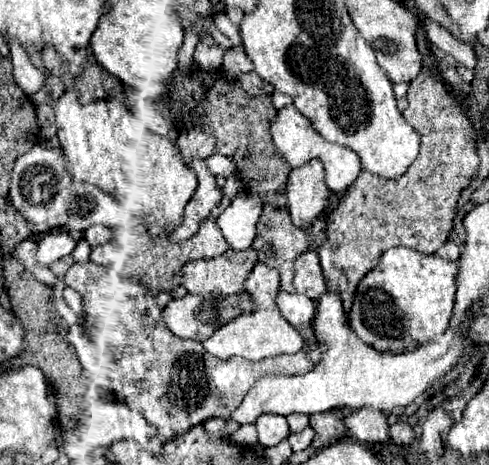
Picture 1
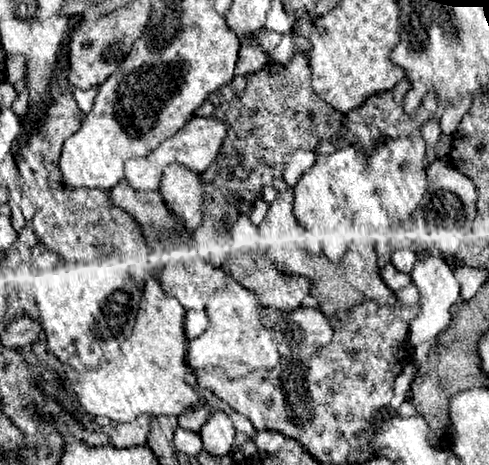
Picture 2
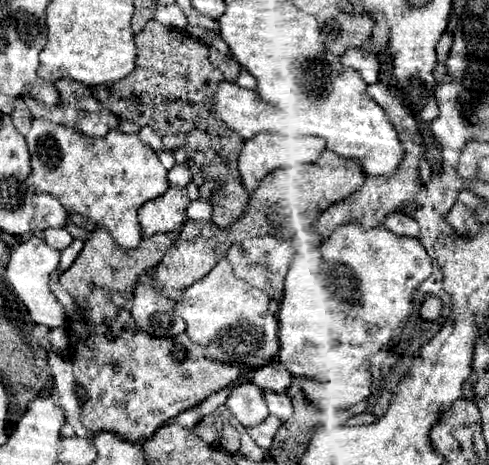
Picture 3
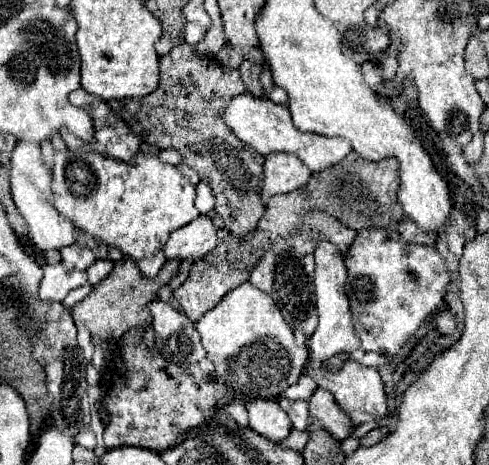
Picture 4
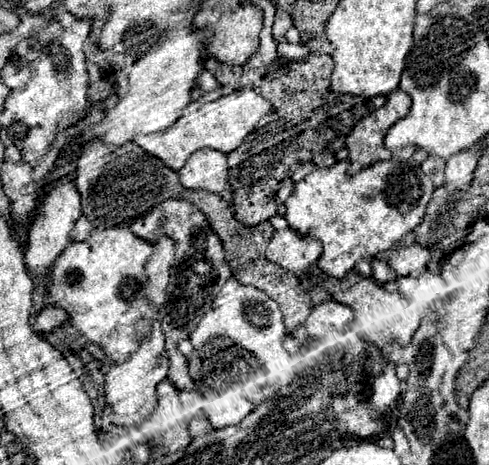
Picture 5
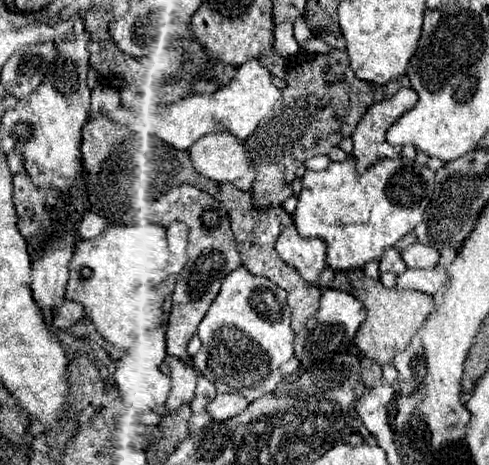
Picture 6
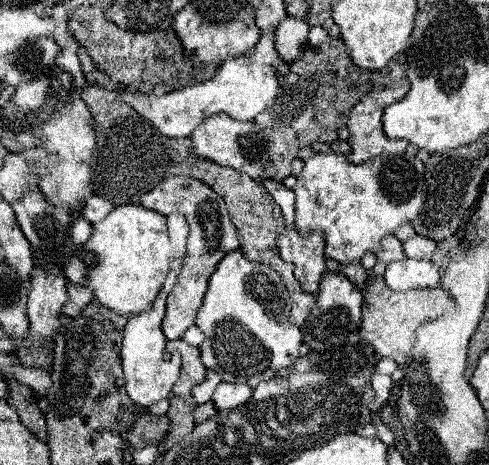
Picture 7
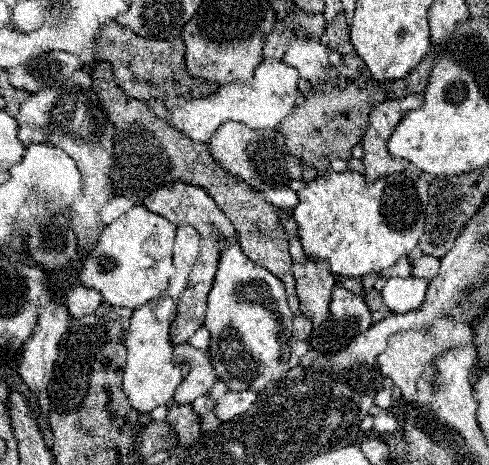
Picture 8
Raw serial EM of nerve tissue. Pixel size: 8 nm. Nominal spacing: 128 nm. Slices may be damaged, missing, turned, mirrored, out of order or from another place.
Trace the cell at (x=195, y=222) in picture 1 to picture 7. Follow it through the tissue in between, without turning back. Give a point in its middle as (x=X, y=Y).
(x=307, y=251)

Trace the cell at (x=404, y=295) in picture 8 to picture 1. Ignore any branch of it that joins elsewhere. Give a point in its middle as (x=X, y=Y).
(x=55, y=245)

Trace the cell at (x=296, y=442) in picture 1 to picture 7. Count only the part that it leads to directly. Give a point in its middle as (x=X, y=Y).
(x=202, y=393)

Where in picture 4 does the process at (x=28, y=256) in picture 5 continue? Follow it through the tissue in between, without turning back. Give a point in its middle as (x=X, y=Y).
(x=326, y=93)

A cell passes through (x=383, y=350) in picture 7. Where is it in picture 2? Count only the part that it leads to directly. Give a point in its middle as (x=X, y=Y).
(x=338, y=286)

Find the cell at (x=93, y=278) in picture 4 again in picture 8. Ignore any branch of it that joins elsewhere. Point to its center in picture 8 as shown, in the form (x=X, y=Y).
(x=402, y=268)

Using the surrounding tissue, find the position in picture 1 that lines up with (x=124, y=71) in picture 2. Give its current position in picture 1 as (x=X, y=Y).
(x=361, y=58)

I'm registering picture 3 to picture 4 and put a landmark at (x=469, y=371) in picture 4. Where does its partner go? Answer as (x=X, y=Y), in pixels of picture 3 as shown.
(x=444, y=352)

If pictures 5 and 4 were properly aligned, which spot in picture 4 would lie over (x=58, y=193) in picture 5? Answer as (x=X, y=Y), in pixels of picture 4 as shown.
(x=424, y=190)

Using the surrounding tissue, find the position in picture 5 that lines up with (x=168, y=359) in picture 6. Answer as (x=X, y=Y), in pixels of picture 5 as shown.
(x=161, y=366)

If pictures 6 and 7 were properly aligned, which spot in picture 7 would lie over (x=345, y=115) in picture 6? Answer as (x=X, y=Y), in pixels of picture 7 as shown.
(x=336, y=104)

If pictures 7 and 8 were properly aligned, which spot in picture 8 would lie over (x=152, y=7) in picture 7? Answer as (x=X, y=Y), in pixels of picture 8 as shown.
(x=163, y=17)

